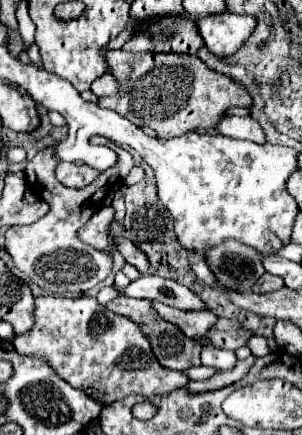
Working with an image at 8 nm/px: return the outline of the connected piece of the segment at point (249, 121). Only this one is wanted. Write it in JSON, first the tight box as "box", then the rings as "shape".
{"box":[215,116,265,144],"shape":[[[225,116],[215,126],[215,132],[221,134],[221,136],[251,140],[251,142],[257,142],[257,144],[265,142],[261,126],[251,116],[245,116],[245,118],[241,118],[241,116]]]}

